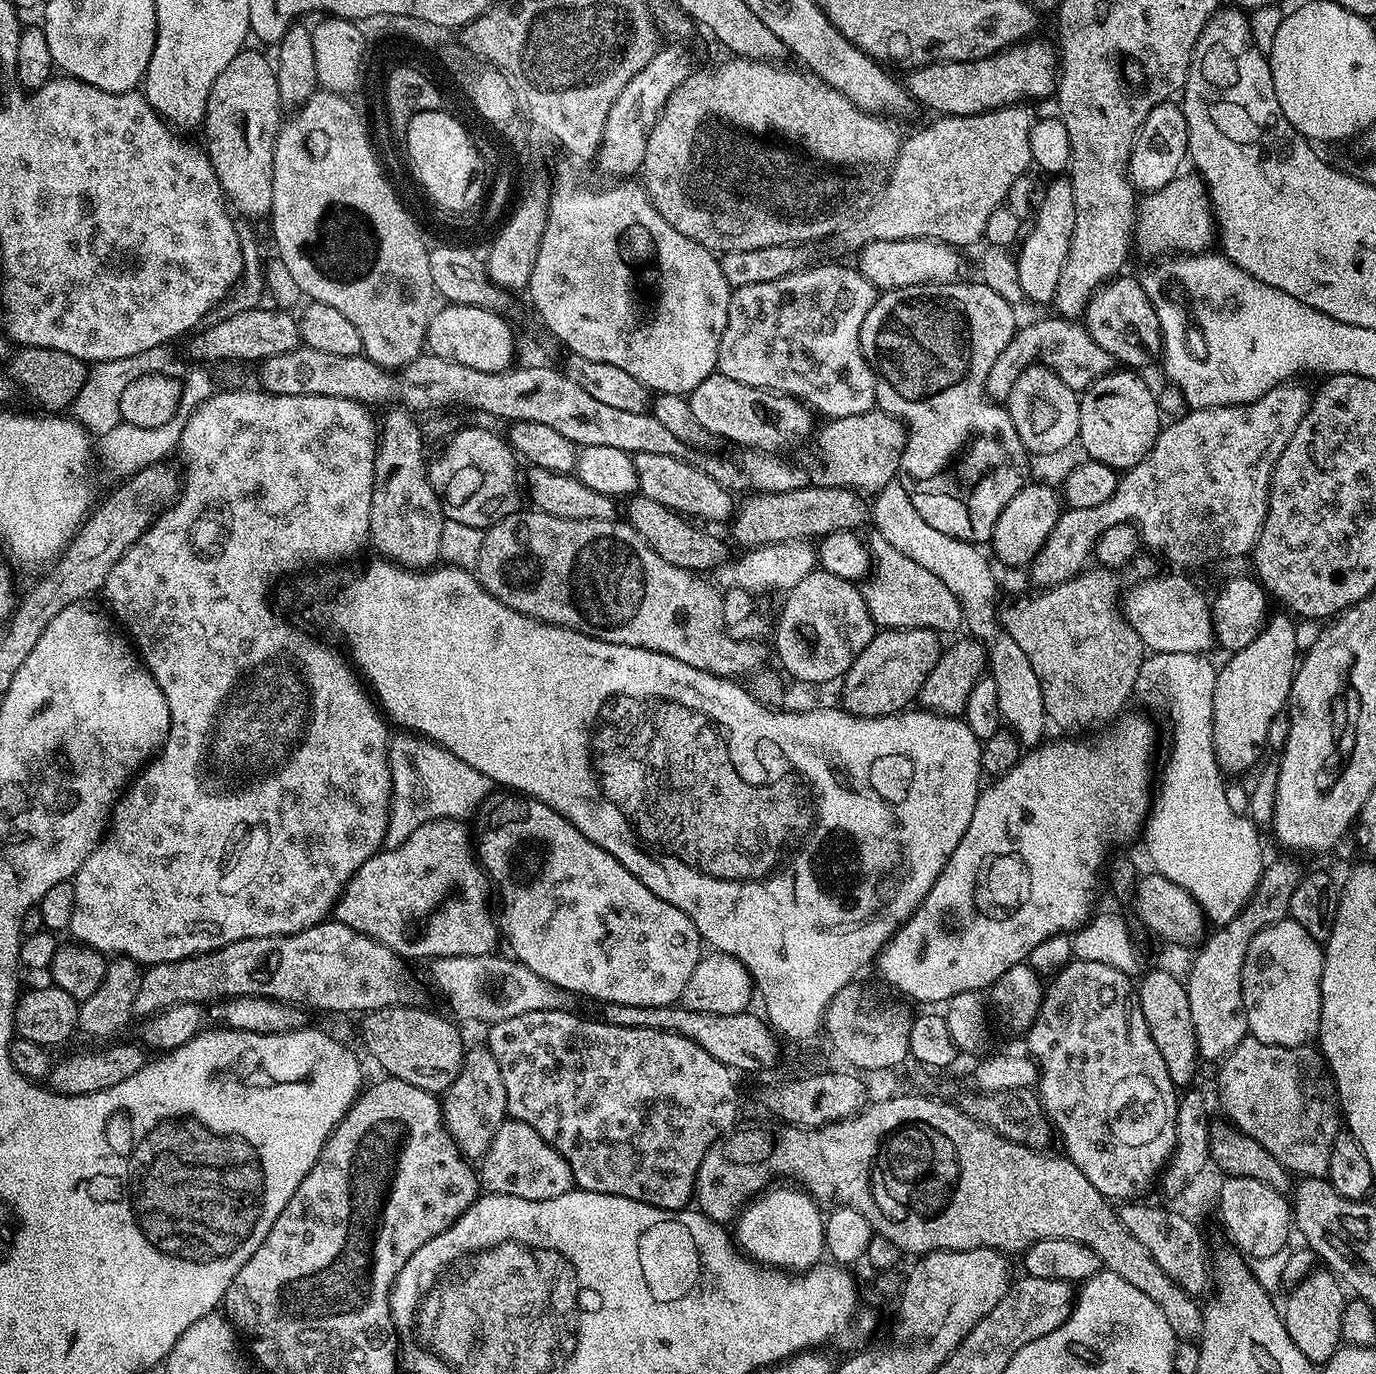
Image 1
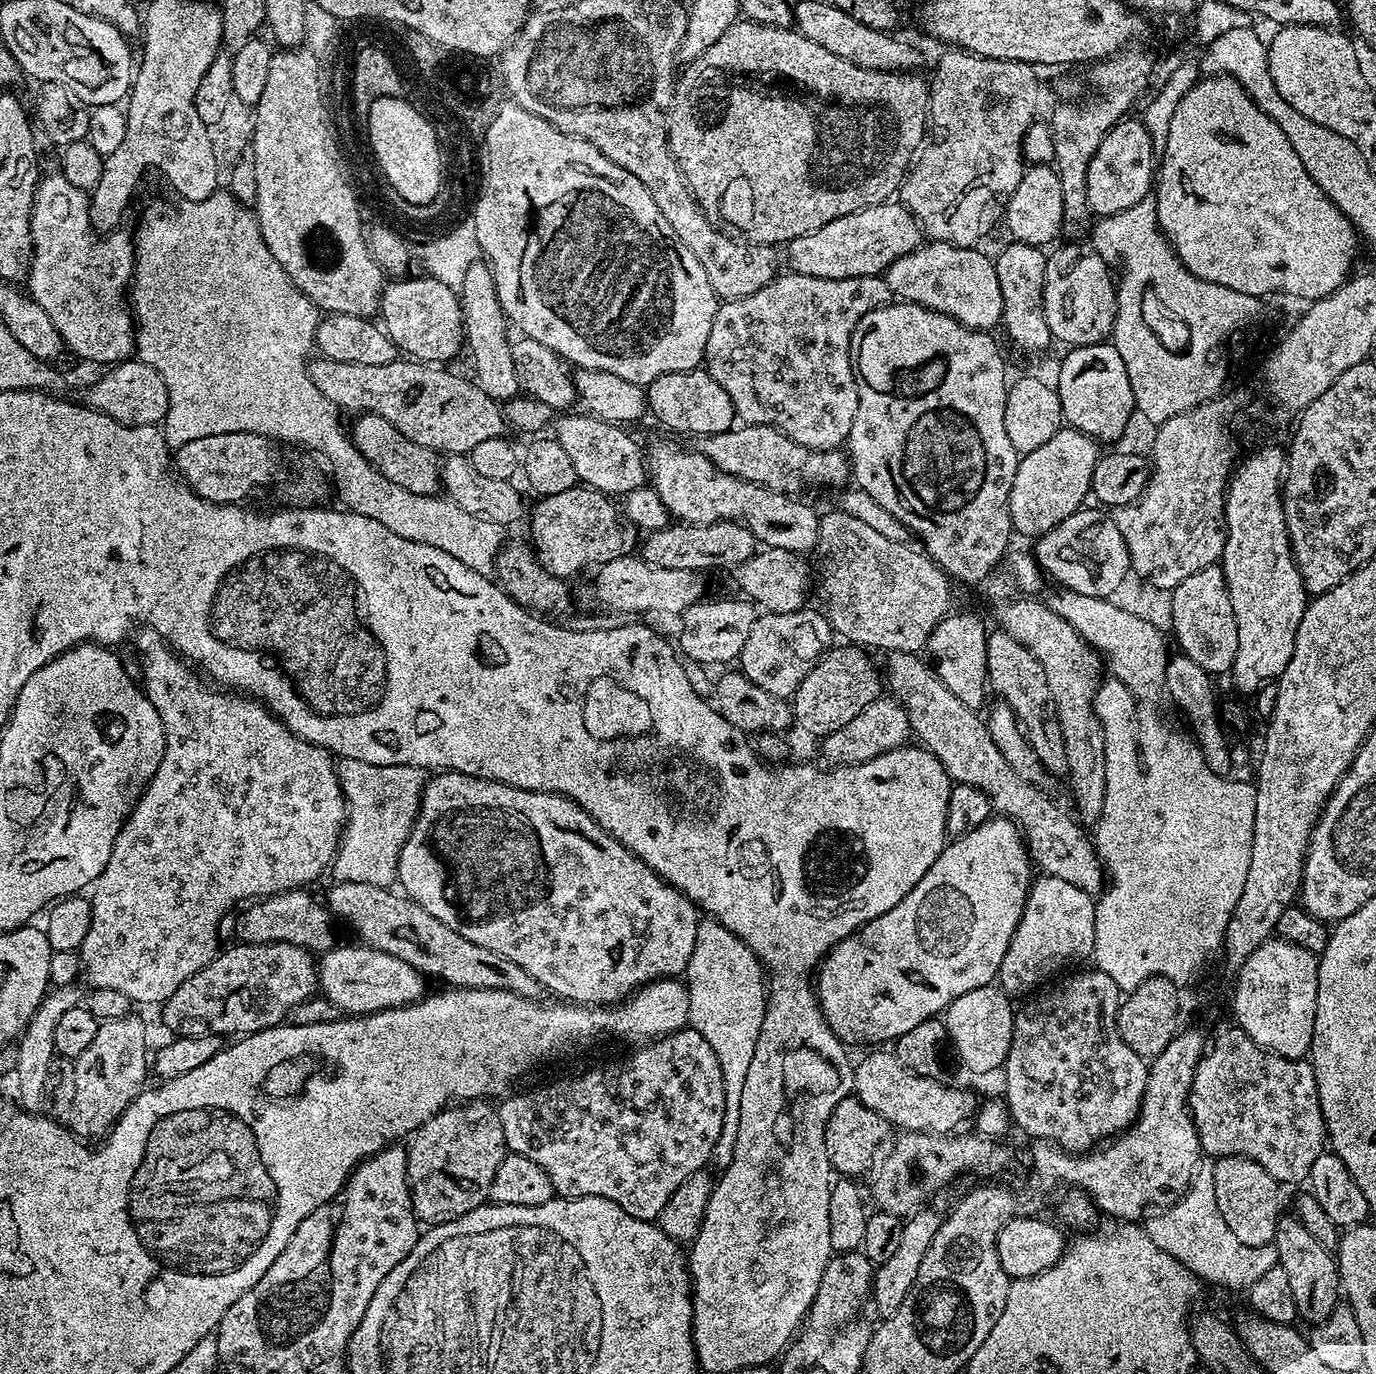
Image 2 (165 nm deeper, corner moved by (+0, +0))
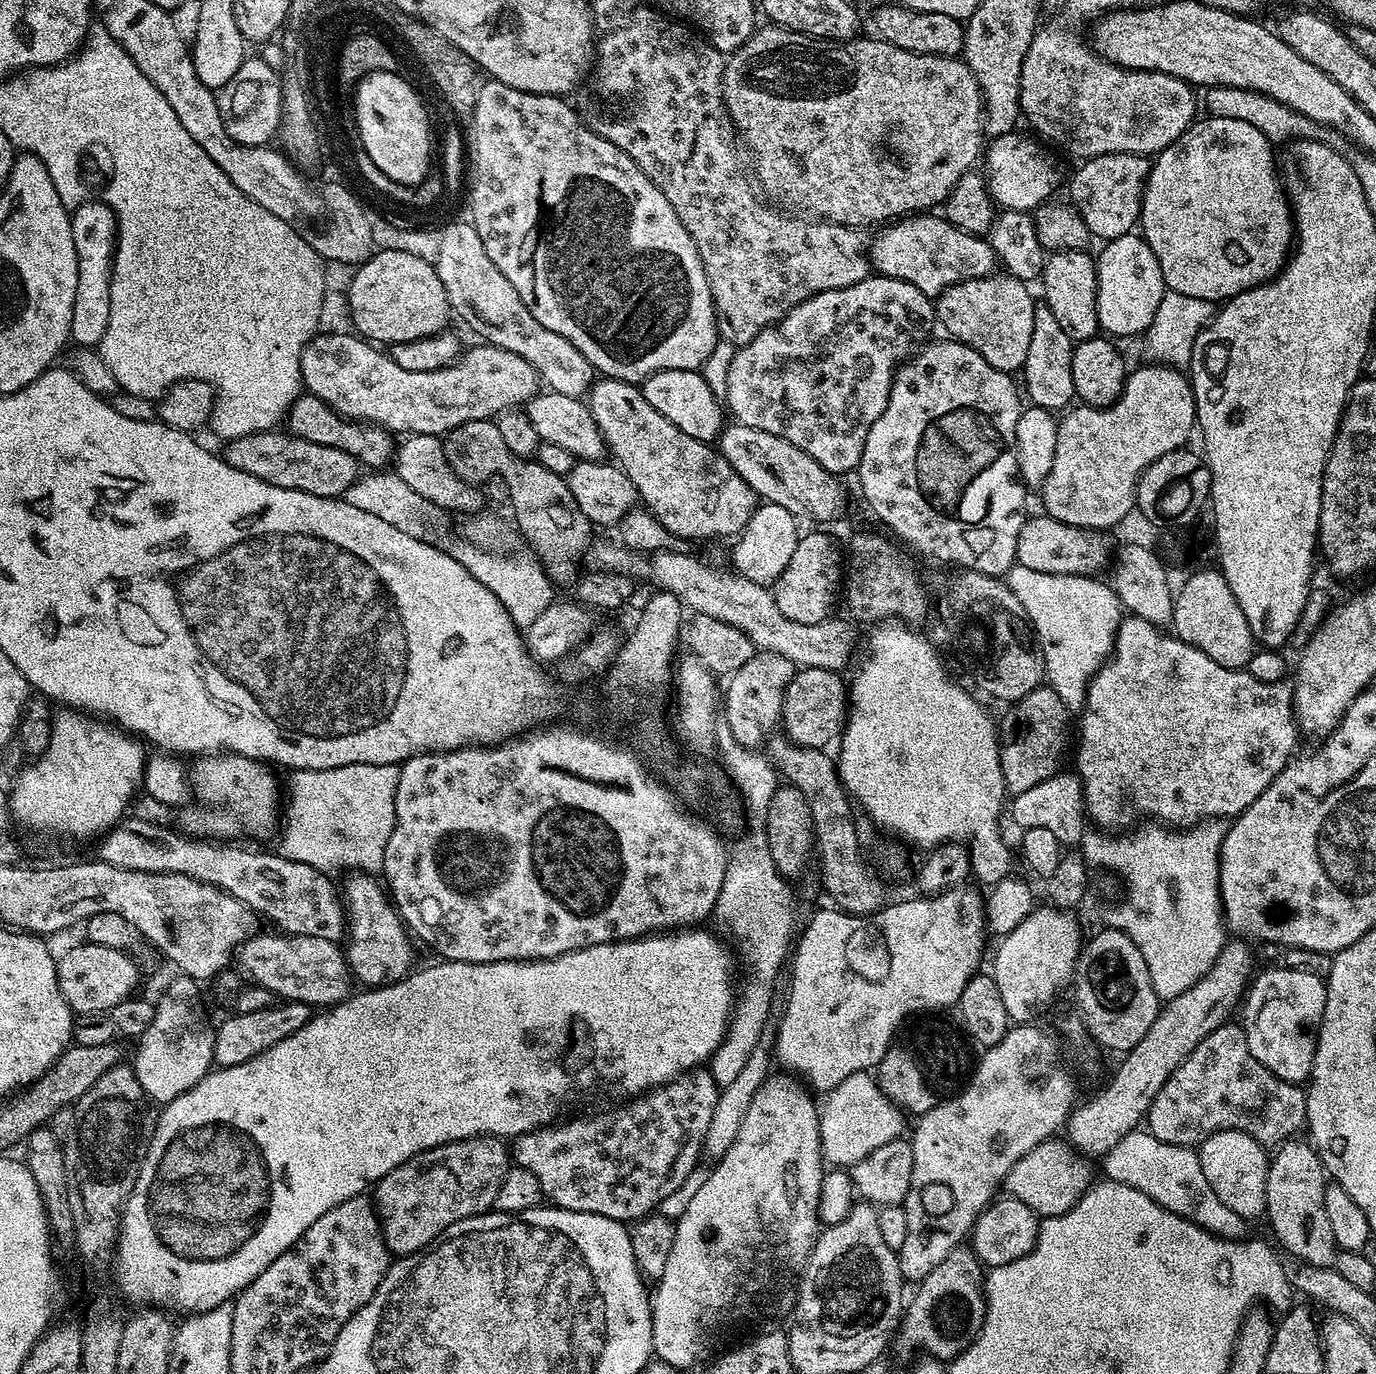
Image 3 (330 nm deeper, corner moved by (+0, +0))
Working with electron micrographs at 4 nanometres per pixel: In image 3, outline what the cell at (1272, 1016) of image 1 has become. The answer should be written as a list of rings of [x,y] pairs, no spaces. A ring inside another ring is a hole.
[[[1283,966],[1268,968],[1265,972],[1257,971],[1253,975],[1246,995],[1242,1000],[1244,1020],[1242,1027],[1246,1034],[1246,1042],[1250,1046],[1250,1054],[1273,1072],[1291,1084],[1303,1085],[1311,1077],[1316,1053],[1316,1033],[1320,1030],[1322,1014],[1326,1010],[1325,981],[1314,974],[1306,974],[1306,970],[1290,970]]]

